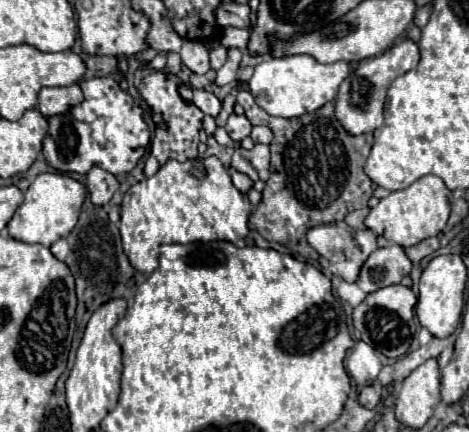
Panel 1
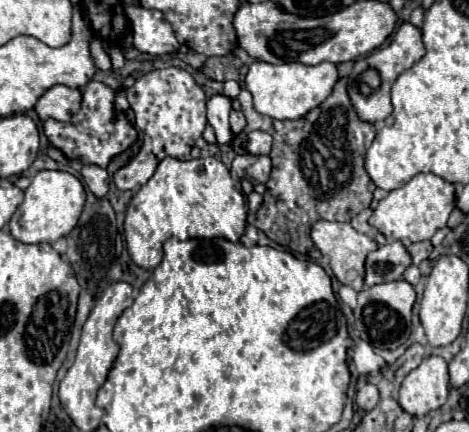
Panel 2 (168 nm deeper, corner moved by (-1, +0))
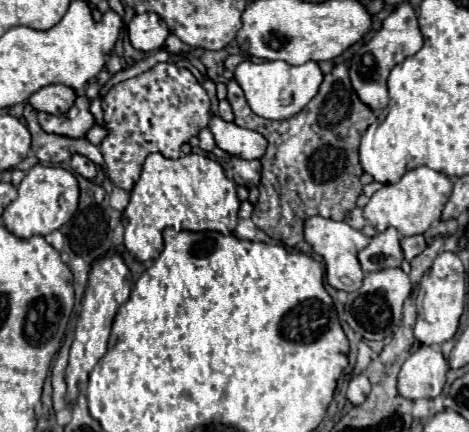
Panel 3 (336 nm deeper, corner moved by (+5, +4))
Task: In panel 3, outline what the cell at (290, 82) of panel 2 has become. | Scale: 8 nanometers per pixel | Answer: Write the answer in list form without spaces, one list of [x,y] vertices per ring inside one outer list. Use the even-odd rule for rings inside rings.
[[[241,62],[235,72],[233,72],[237,84],[243,88],[245,98],[249,108],[261,116],[261,118],[269,118],[269,120],[285,120],[295,116],[297,112],[301,112],[305,108],[305,104],[317,94],[319,84],[323,80],[323,74],[317,66],[317,62],[305,62],[301,66],[291,66],[287,62],[261,62],[261,64],[253,64],[253,62]]]

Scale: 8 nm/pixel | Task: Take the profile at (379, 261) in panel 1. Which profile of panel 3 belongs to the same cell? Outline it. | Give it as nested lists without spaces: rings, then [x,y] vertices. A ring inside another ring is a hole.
[[[387,228],[371,238],[369,246],[359,252],[359,262],[365,272],[377,272],[381,268],[393,268],[403,262],[403,252],[399,246],[399,232]]]

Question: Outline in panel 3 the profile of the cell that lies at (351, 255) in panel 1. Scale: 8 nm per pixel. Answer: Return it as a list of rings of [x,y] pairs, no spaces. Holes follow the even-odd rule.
[[[313,216],[313,218],[305,220],[305,240],[325,260],[327,282],[335,290],[353,292],[353,290],[361,288],[365,272],[361,270],[357,252],[369,244],[369,238],[363,232],[351,228],[347,222],[335,222],[335,220],[327,220],[323,216]]]

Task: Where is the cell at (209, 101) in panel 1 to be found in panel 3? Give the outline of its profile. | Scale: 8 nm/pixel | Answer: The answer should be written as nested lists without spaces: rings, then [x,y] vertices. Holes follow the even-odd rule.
[[[219,116],[211,118],[209,128],[217,146],[231,156],[239,156],[243,160],[259,160],[267,150],[267,140],[259,132],[241,128],[237,124],[227,124]]]

